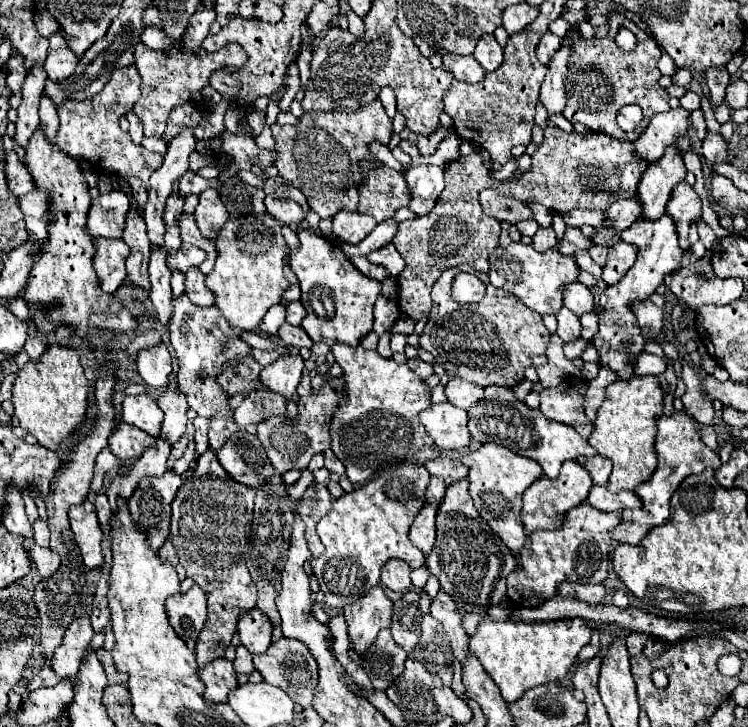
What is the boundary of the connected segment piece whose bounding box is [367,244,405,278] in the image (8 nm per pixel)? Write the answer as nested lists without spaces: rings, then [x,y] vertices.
[[[387,244],[385,248],[379,248],[379,250],[371,252],[367,258],[369,258],[373,264],[385,266],[385,268],[391,272],[393,278],[397,278],[399,272],[405,268],[405,262],[401,260],[401,256],[399,256],[399,252],[393,248],[393,244]]]

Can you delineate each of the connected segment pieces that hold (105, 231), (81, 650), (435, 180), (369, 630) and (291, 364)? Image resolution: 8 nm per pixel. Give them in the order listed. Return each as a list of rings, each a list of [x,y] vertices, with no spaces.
[[[111,190],[107,194],[99,194],[89,208],[87,228],[93,240],[105,238],[121,238],[125,214],[129,210],[129,196],[121,190]]]
[[[79,618],[69,624],[63,634],[63,642],[55,648],[51,656],[51,670],[59,678],[73,678],[81,666],[81,656],[85,654],[89,640],[93,638],[93,628],[89,618]]]
[[[413,166],[405,174],[411,188],[409,210],[415,216],[425,216],[433,210],[443,190],[443,168],[441,166]]]
[[[381,586],[371,588],[369,594],[361,598],[357,604],[345,606],[349,636],[359,654],[363,654],[373,644],[381,628],[387,628],[391,624],[391,616],[393,602],[387,598]]]
[[[299,354],[297,356],[281,356],[279,360],[275,360],[273,364],[265,366],[261,370],[261,384],[265,384],[267,390],[291,400],[299,386],[303,368],[305,368],[305,362]]]

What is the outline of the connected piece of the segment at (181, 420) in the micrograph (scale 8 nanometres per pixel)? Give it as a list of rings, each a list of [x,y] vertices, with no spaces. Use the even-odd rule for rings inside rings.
[[[169,384],[165,388],[165,392],[159,396],[157,404],[165,412],[161,436],[165,436],[171,444],[175,444],[185,434],[187,410],[189,410],[185,394],[179,390],[179,386],[171,386]]]

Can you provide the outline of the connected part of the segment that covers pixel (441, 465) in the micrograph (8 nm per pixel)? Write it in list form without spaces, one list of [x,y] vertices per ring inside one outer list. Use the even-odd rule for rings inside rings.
[[[437,458],[425,464],[425,468],[433,474],[433,476],[441,476],[445,480],[445,484],[453,484],[457,480],[467,478],[469,468],[465,468],[465,464],[461,460],[451,460],[451,458]]]

